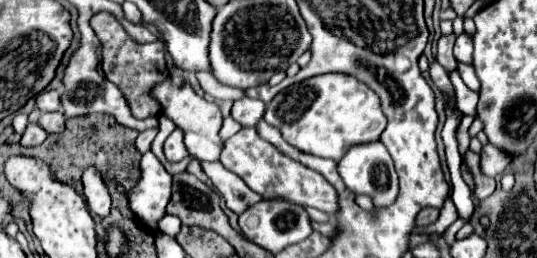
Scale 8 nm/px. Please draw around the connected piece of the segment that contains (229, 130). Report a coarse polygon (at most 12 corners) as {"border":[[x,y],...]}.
{"border":[[224,118],[220,128],[220,138],[228,140],[242,126],[236,124],[232,118]]}

